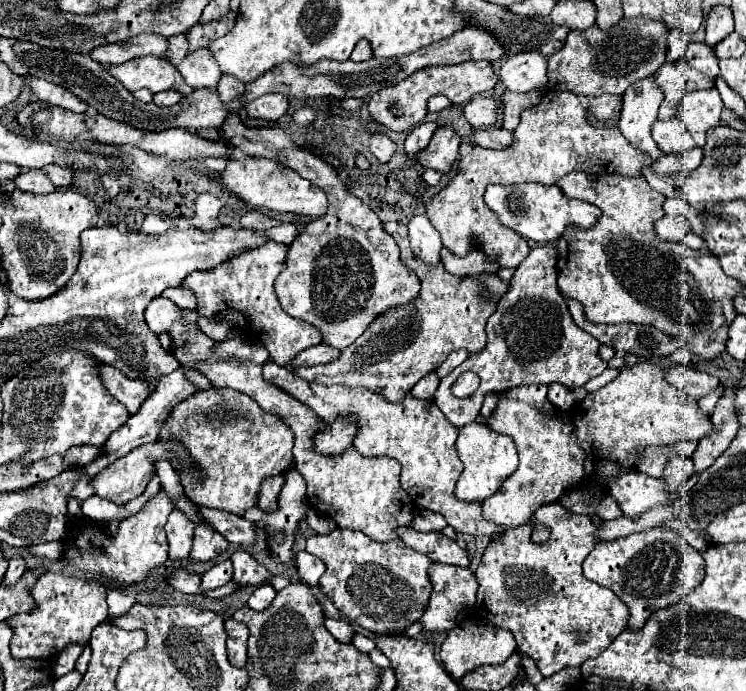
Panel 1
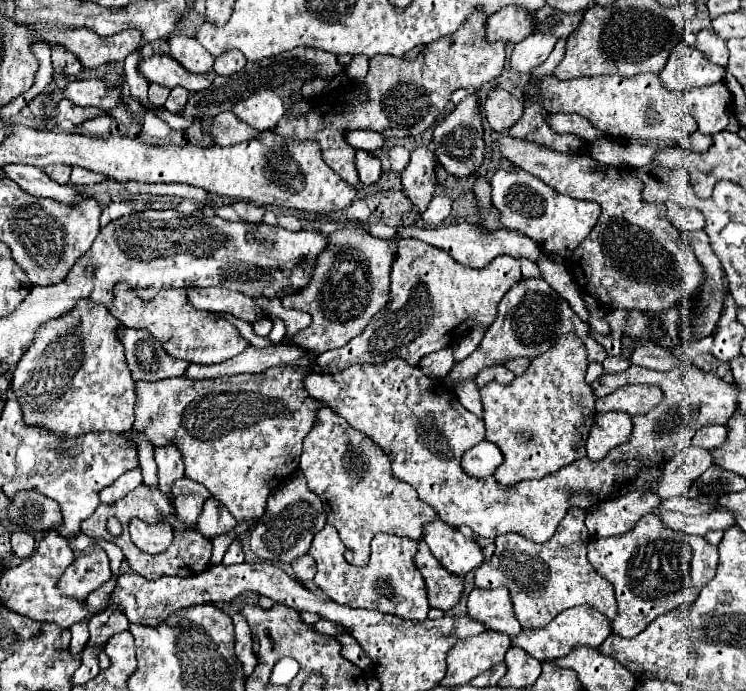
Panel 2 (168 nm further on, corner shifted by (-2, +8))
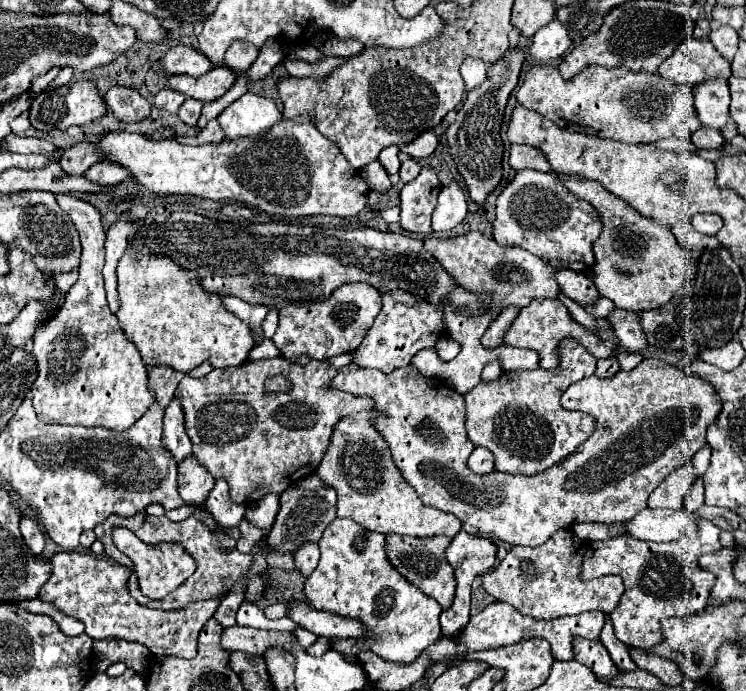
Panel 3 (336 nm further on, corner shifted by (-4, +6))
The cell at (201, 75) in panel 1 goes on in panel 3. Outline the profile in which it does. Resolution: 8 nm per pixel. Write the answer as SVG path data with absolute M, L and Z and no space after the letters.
M186 45L172 47L162 57L162 65L164 65L166 75L186 73L186 75L192 75L192 77L200 77L200 75L208 73L208 69L212 69L212 63L204 53L200 53L198 49L186 47Z

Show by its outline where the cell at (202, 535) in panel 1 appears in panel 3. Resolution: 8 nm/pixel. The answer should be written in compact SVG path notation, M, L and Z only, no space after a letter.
M218 479L212 493L208 495L206 503L204 503L206 511L216 519L216 523L224 529L232 529L238 527L246 507L244 505L236 505L230 495L228 495L228 485L224 479Z

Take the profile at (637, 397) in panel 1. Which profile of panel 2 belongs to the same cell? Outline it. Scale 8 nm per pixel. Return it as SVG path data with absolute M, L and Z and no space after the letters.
M624 385L610 397L596 401L596 411L624 411L628 415L638 415L650 411L662 401L662 391L654 385Z

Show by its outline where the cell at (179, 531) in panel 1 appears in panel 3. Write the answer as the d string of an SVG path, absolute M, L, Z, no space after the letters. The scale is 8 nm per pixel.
M190 455L178 465L178 491L186 505L204 505L208 493L214 487L214 479L204 467Z

